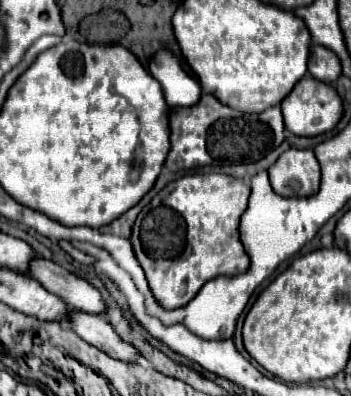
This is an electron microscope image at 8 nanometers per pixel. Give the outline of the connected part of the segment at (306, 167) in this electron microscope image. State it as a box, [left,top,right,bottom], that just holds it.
[269,148,319,196]

